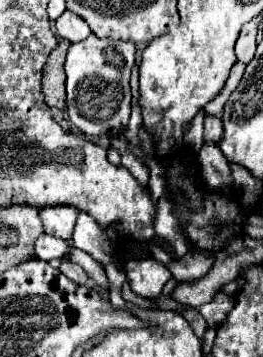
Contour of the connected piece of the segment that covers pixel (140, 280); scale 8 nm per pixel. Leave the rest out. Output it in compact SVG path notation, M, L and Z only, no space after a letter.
M125 256L125 270L129 276L129 286L135 294L145 296L145 298L157 298L165 286L165 282L171 278L171 272L155 262L153 258L133 258Z

